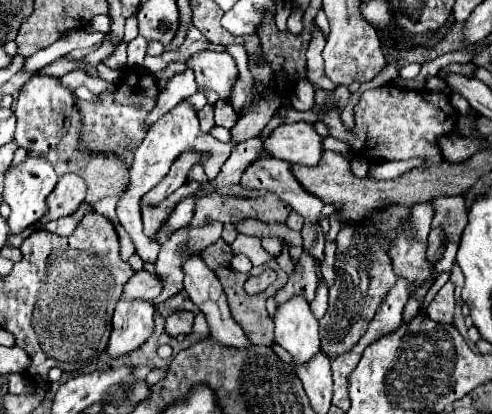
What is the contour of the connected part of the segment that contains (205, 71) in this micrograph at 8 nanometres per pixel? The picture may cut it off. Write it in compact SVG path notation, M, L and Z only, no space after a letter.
M199 51L193 53L185 65L189 69L193 69L195 73L195 81L201 89L209 87L213 89L221 99L229 99L231 97L231 87L239 77L235 59L221 51Z

